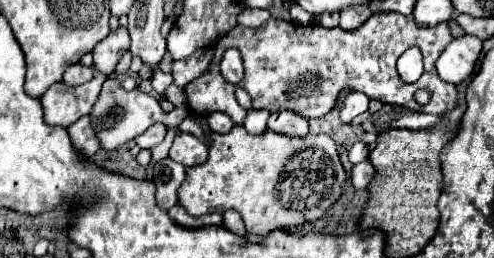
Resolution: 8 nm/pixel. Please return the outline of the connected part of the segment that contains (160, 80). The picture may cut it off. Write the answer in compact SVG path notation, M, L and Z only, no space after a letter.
M156 69L152 72L151 83L157 93L164 94L165 89L173 83L173 77L171 73Z

